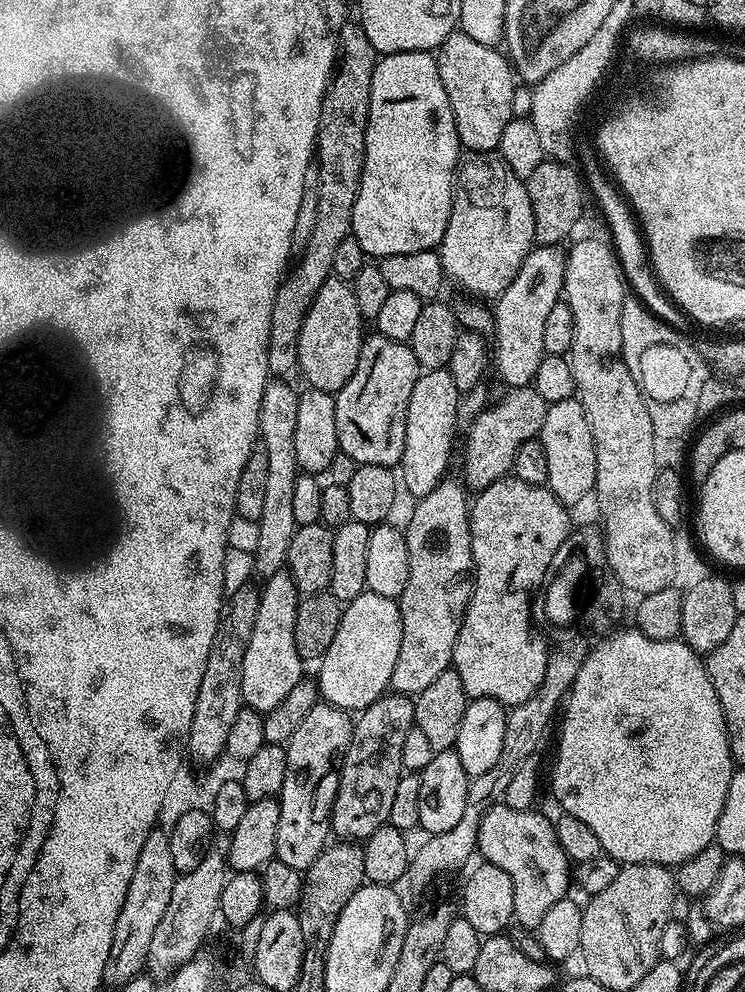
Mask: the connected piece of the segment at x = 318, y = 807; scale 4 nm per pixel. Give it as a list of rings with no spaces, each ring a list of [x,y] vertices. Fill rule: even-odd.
[[[317,702],[303,719],[295,736],[286,743],[288,780],[282,782],[278,797],[280,817],[275,854],[275,859],[286,862],[286,866],[307,870],[324,853],[329,843],[332,807],[340,781],[340,767],[352,741],[353,723],[353,717],[345,709],[335,708],[327,702]]]

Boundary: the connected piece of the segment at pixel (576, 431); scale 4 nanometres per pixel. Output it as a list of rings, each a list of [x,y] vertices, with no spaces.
[[[579,399],[563,400],[548,405],[546,422],[538,437],[545,450],[548,480],[546,487],[565,506],[573,506],[579,500],[593,495],[596,487],[596,447],[586,410]]]

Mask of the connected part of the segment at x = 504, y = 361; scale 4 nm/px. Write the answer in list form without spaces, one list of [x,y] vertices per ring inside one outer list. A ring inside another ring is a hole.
[[[536,246],[522,262],[514,282],[506,286],[501,296],[494,300],[494,343],[490,348],[490,360],[494,372],[508,388],[531,385],[538,374],[538,362],[546,355],[542,346],[542,334],[546,330],[546,318],[550,310],[564,295],[563,251],[556,246]],[[496,340],[496,344],[495,344]]]

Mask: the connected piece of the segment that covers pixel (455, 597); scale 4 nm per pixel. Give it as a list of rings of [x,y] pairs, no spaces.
[[[445,478],[440,485],[436,487],[430,494],[419,497],[416,501],[416,509],[414,516],[410,520],[407,528],[403,529],[406,538],[406,550],[410,550],[410,578],[406,578],[406,590],[402,590],[400,599],[400,617],[402,618],[402,646],[398,654],[398,662],[394,662],[394,674],[390,685],[391,691],[396,694],[415,694],[426,690],[426,686],[430,686],[430,682],[434,682],[434,678],[438,678],[438,674],[442,674],[450,667],[452,663],[452,651],[456,645],[458,638],[458,630],[460,622],[464,619],[464,611],[468,608],[468,599],[472,597],[472,582],[474,579],[474,569],[472,567],[472,539],[470,538],[470,496],[466,491],[463,483],[459,479]]]

